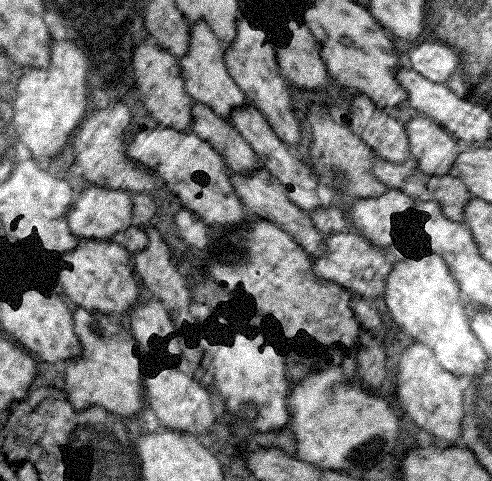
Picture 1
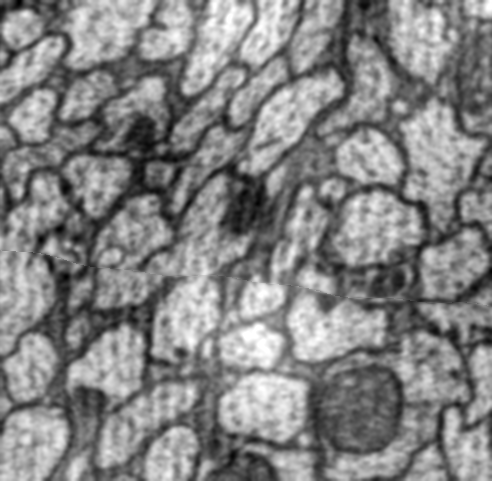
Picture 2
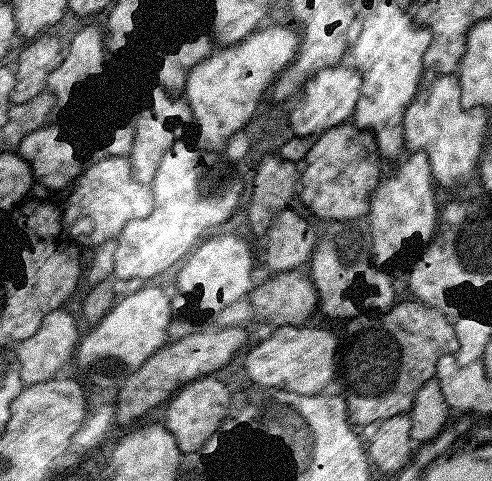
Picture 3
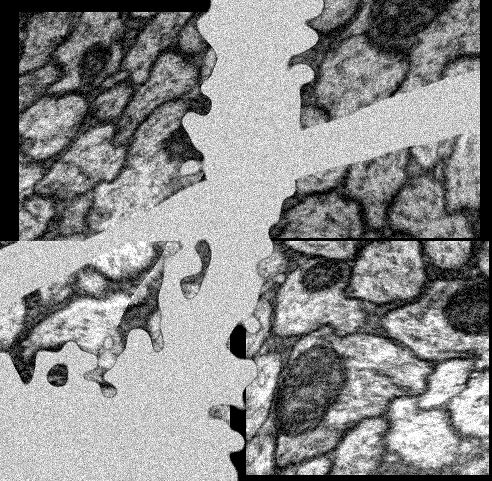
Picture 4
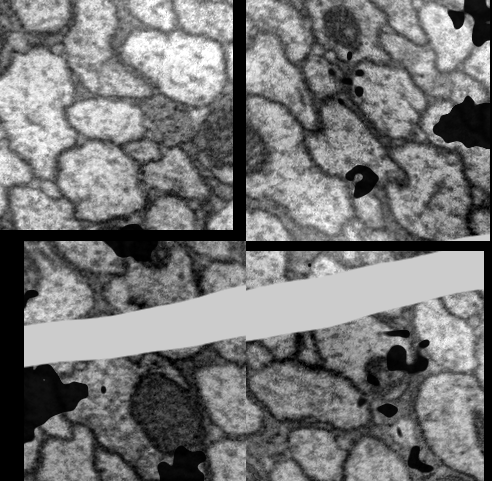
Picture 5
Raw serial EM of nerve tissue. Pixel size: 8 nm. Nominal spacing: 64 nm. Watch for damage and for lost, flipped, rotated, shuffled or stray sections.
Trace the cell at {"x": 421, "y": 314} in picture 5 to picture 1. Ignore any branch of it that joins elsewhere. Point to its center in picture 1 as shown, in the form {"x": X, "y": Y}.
{"x": 437, "y": 399}

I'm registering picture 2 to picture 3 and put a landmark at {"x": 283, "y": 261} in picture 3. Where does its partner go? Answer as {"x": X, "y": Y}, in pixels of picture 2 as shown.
{"x": 257, "y": 304}

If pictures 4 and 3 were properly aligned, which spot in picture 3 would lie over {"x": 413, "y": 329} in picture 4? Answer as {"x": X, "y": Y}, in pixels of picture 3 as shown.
{"x": 431, "y": 278}

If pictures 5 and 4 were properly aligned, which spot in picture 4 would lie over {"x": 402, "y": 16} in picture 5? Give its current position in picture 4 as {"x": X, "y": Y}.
{"x": 40, "y": 45}

